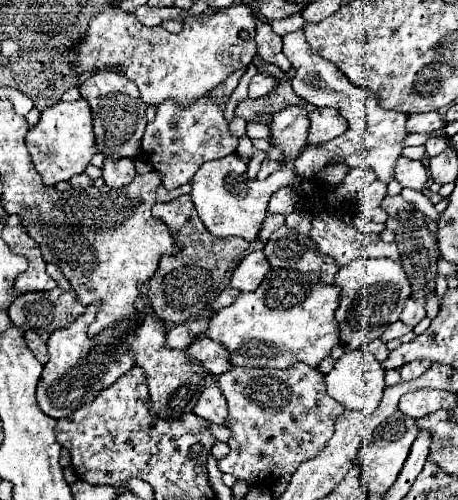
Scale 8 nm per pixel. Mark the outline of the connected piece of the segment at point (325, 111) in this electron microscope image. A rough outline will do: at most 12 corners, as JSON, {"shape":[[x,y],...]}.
{"shape":[[335,108],[309,112],[309,142],[329,142],[347,128]]}

